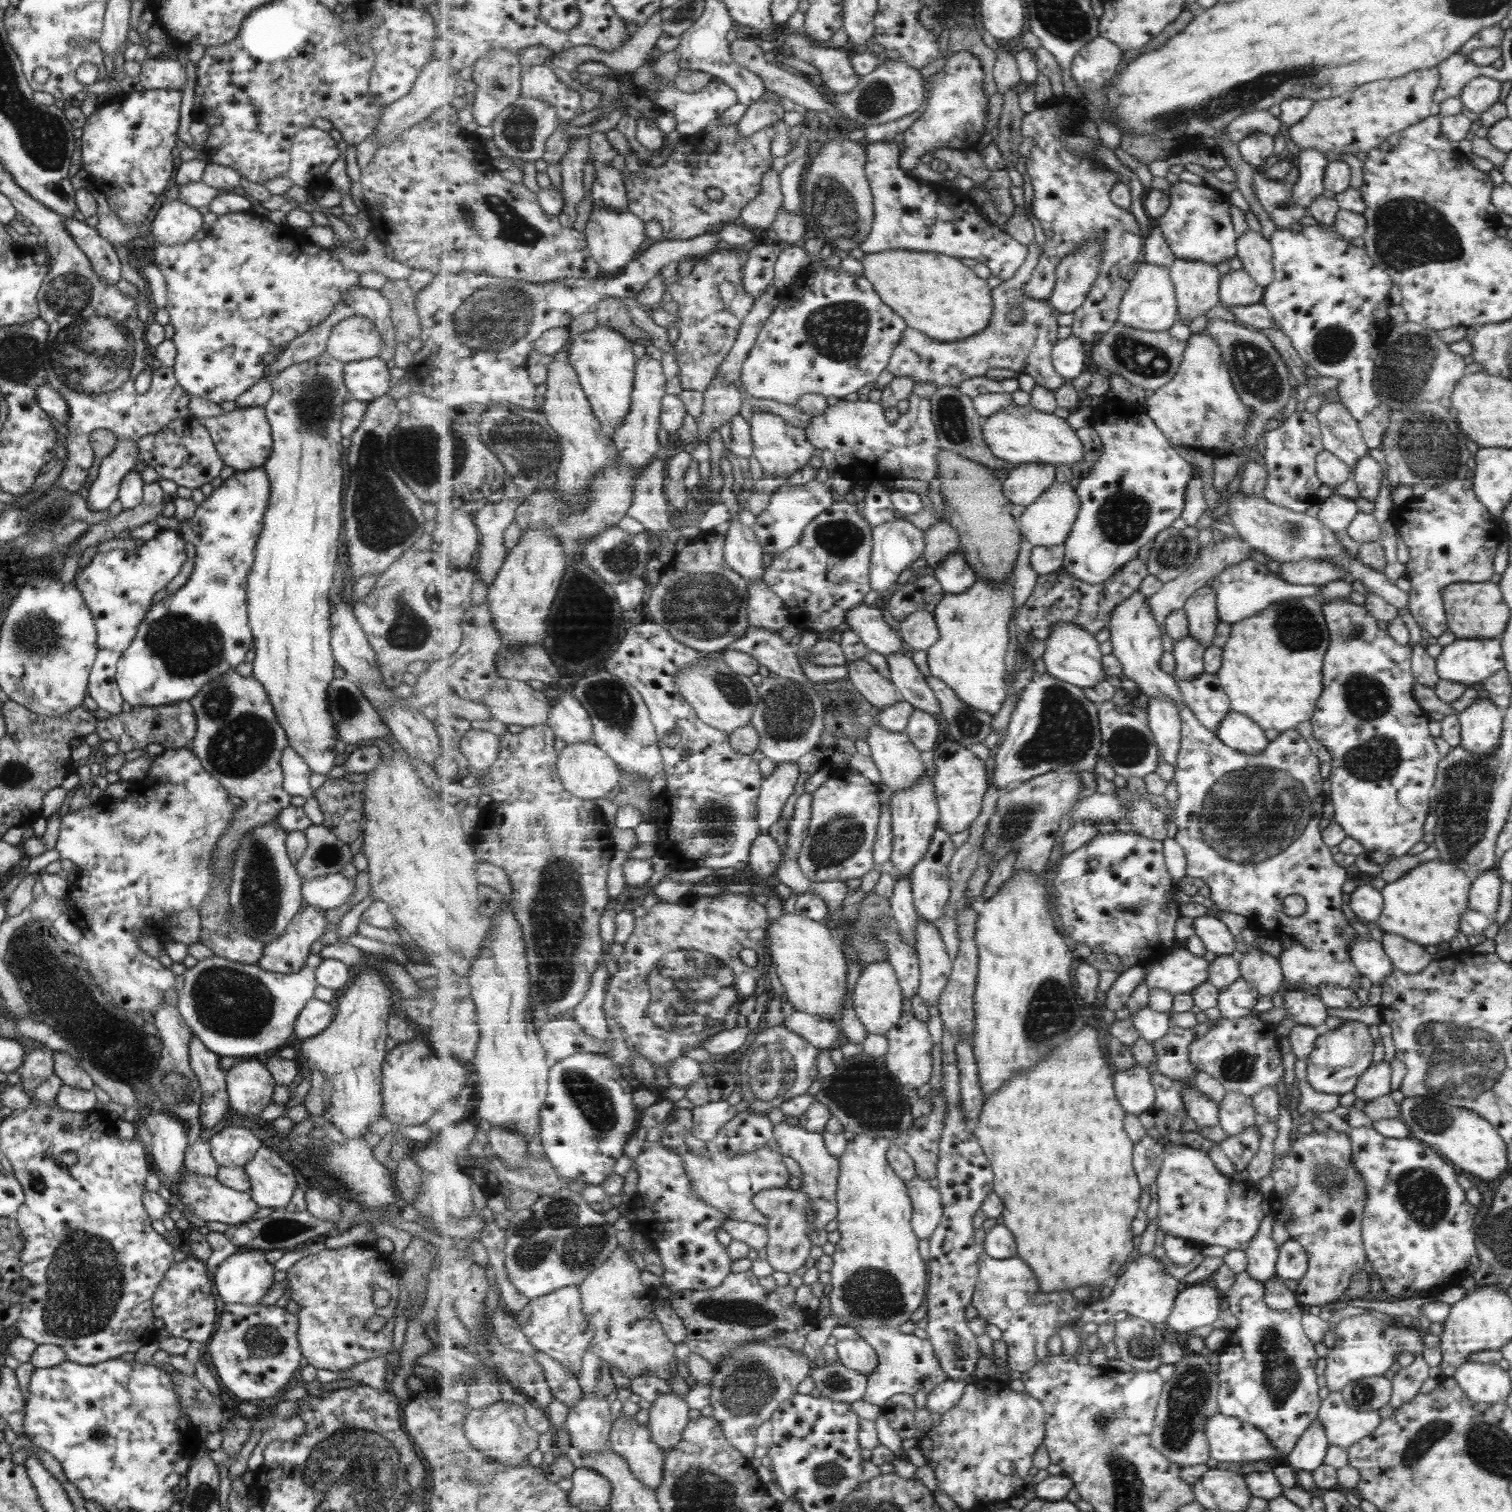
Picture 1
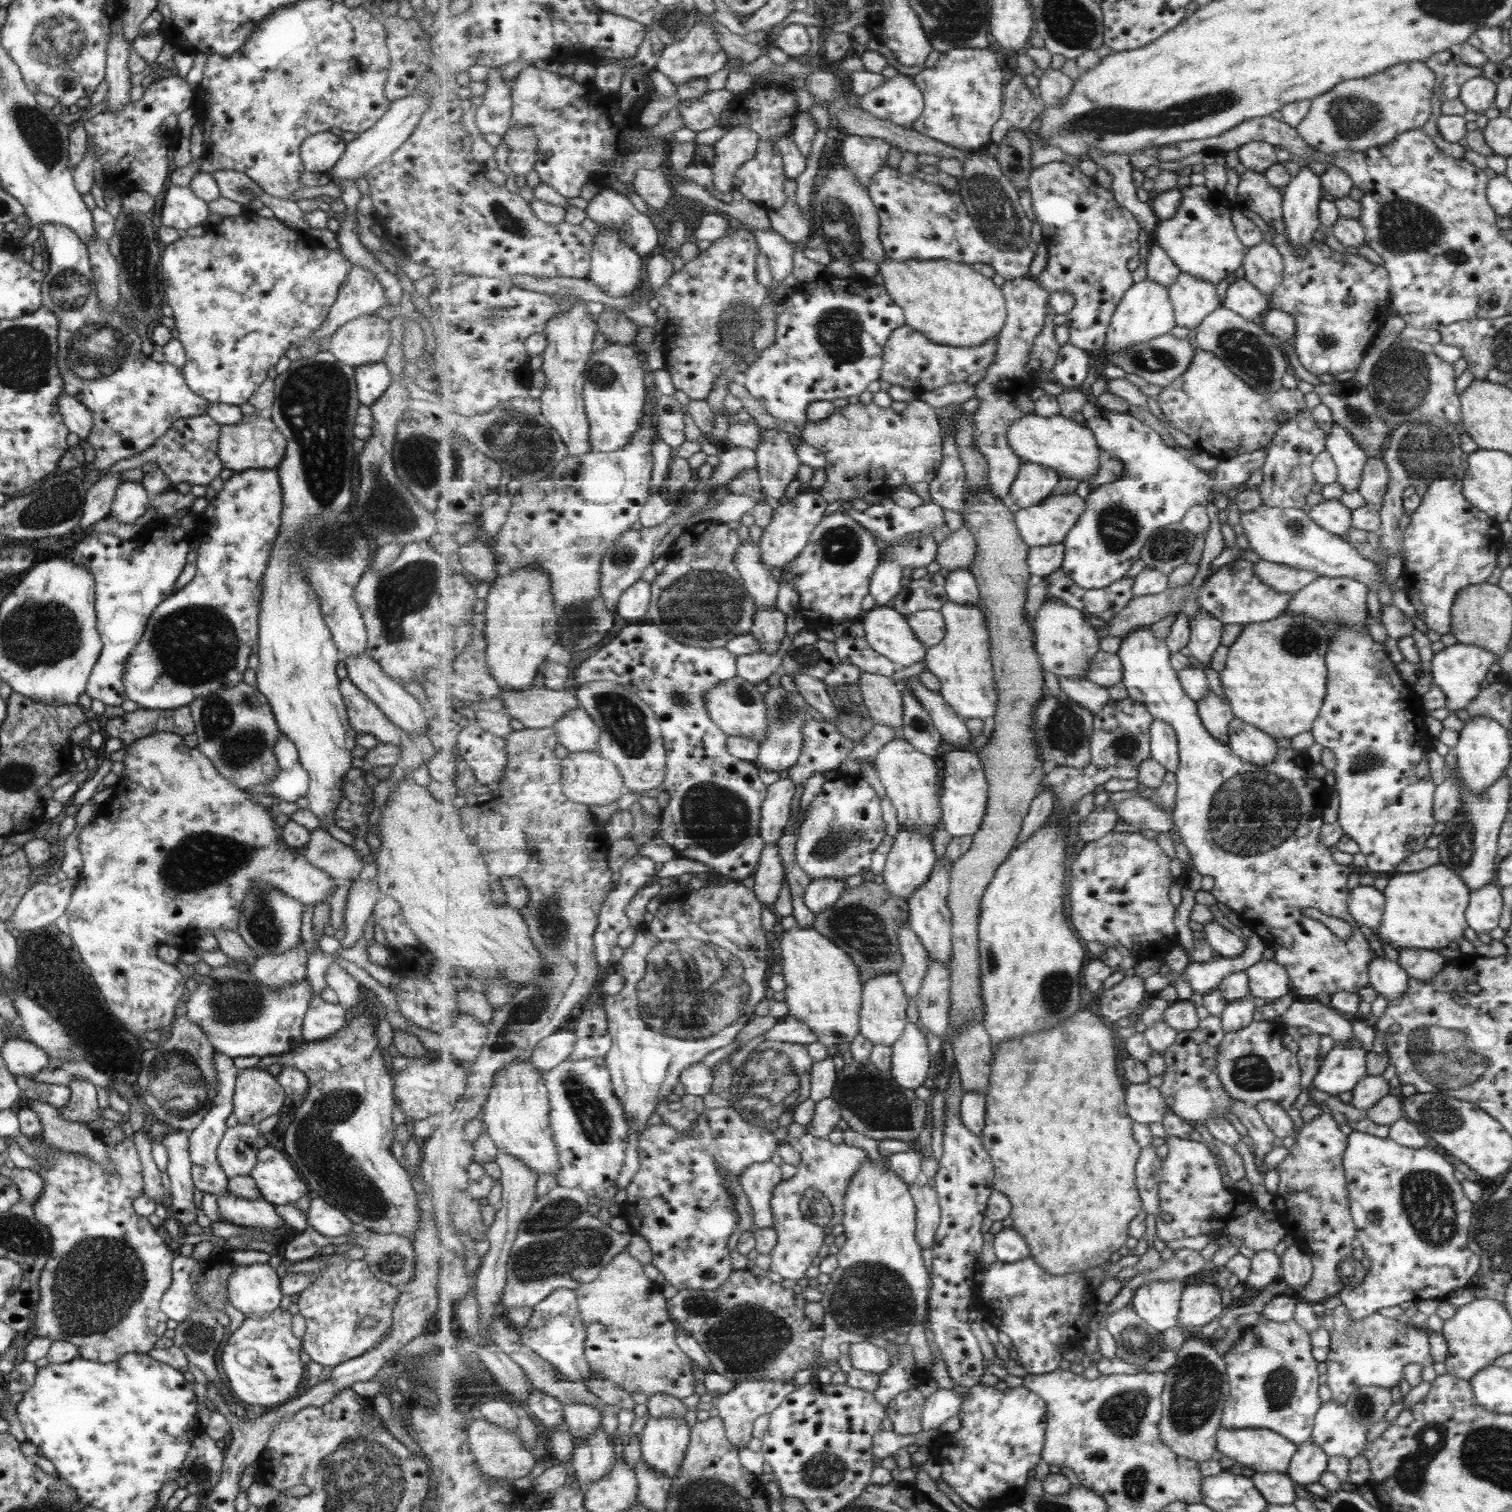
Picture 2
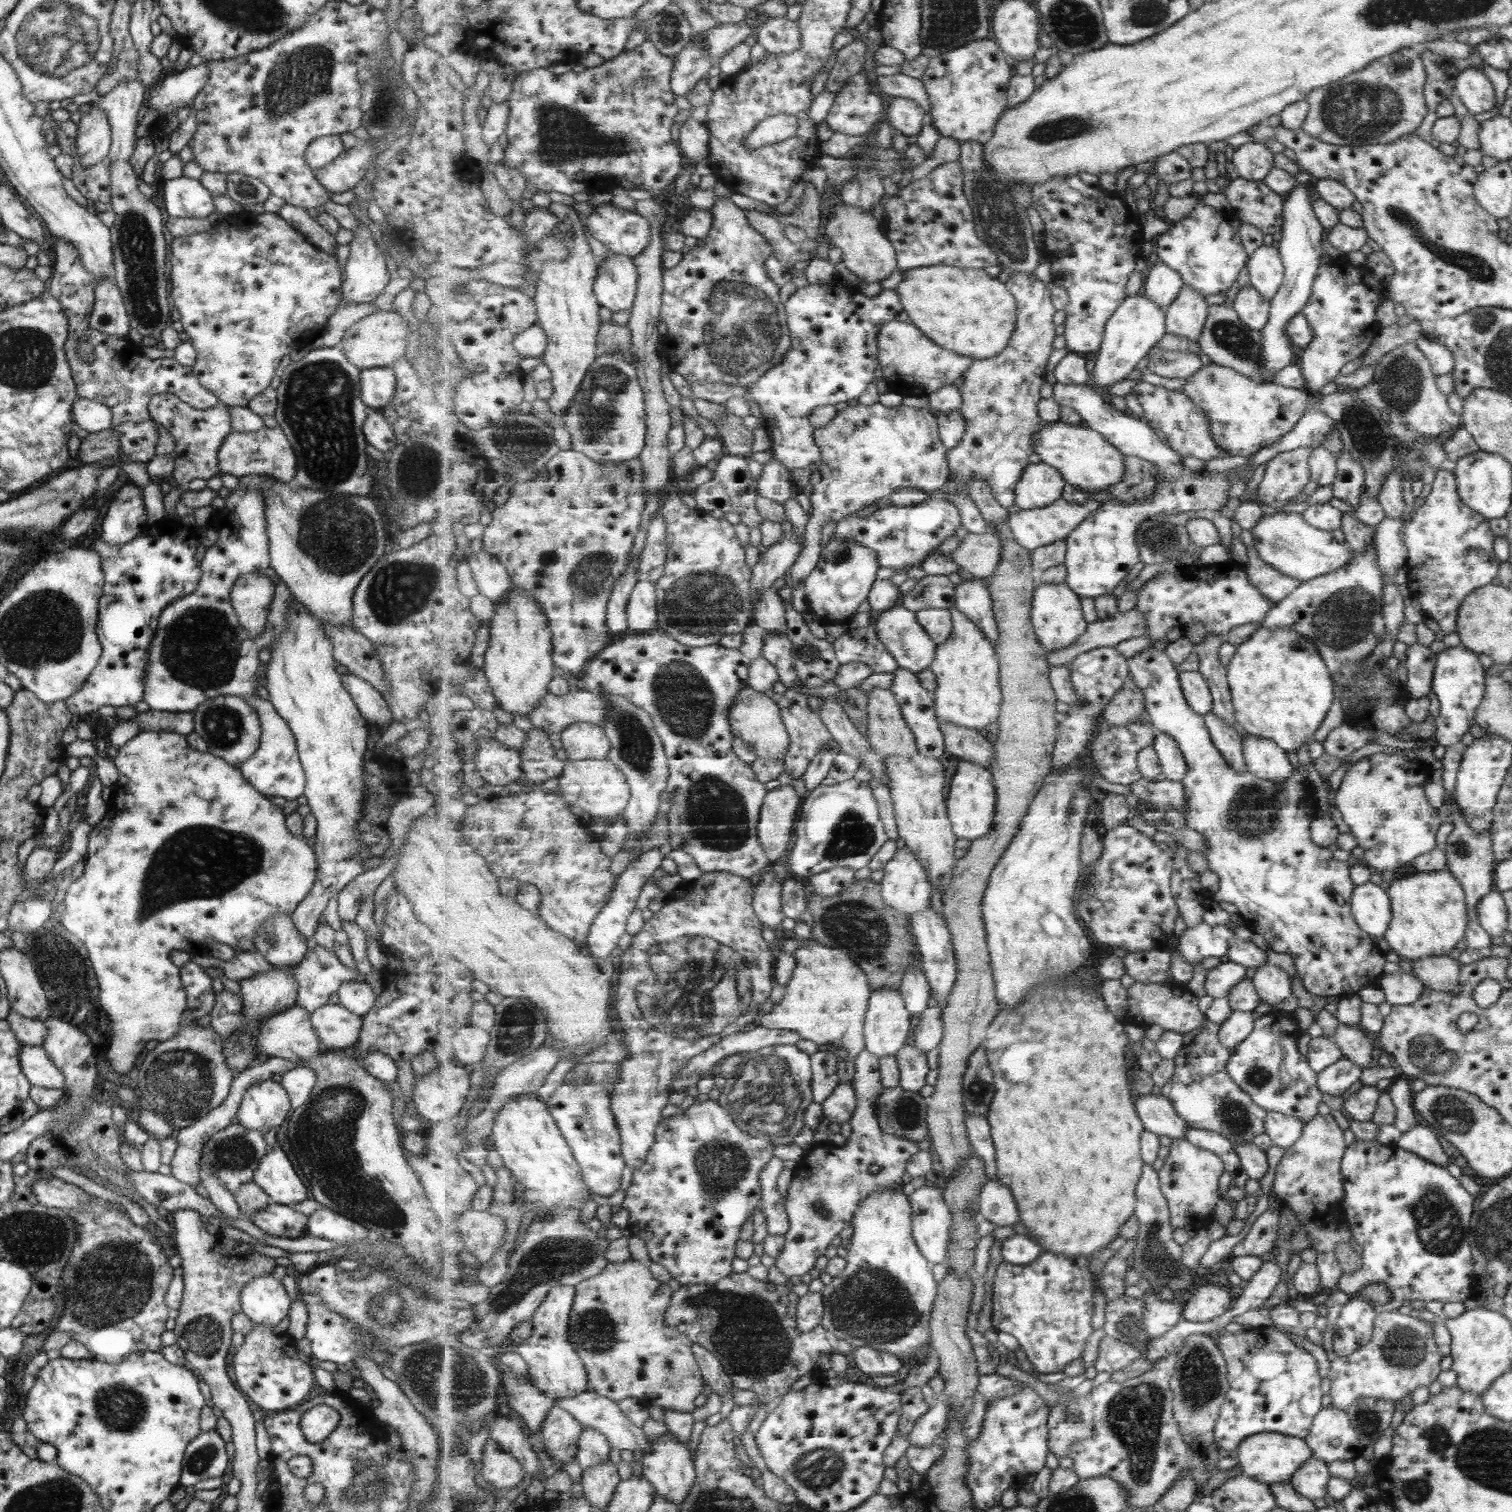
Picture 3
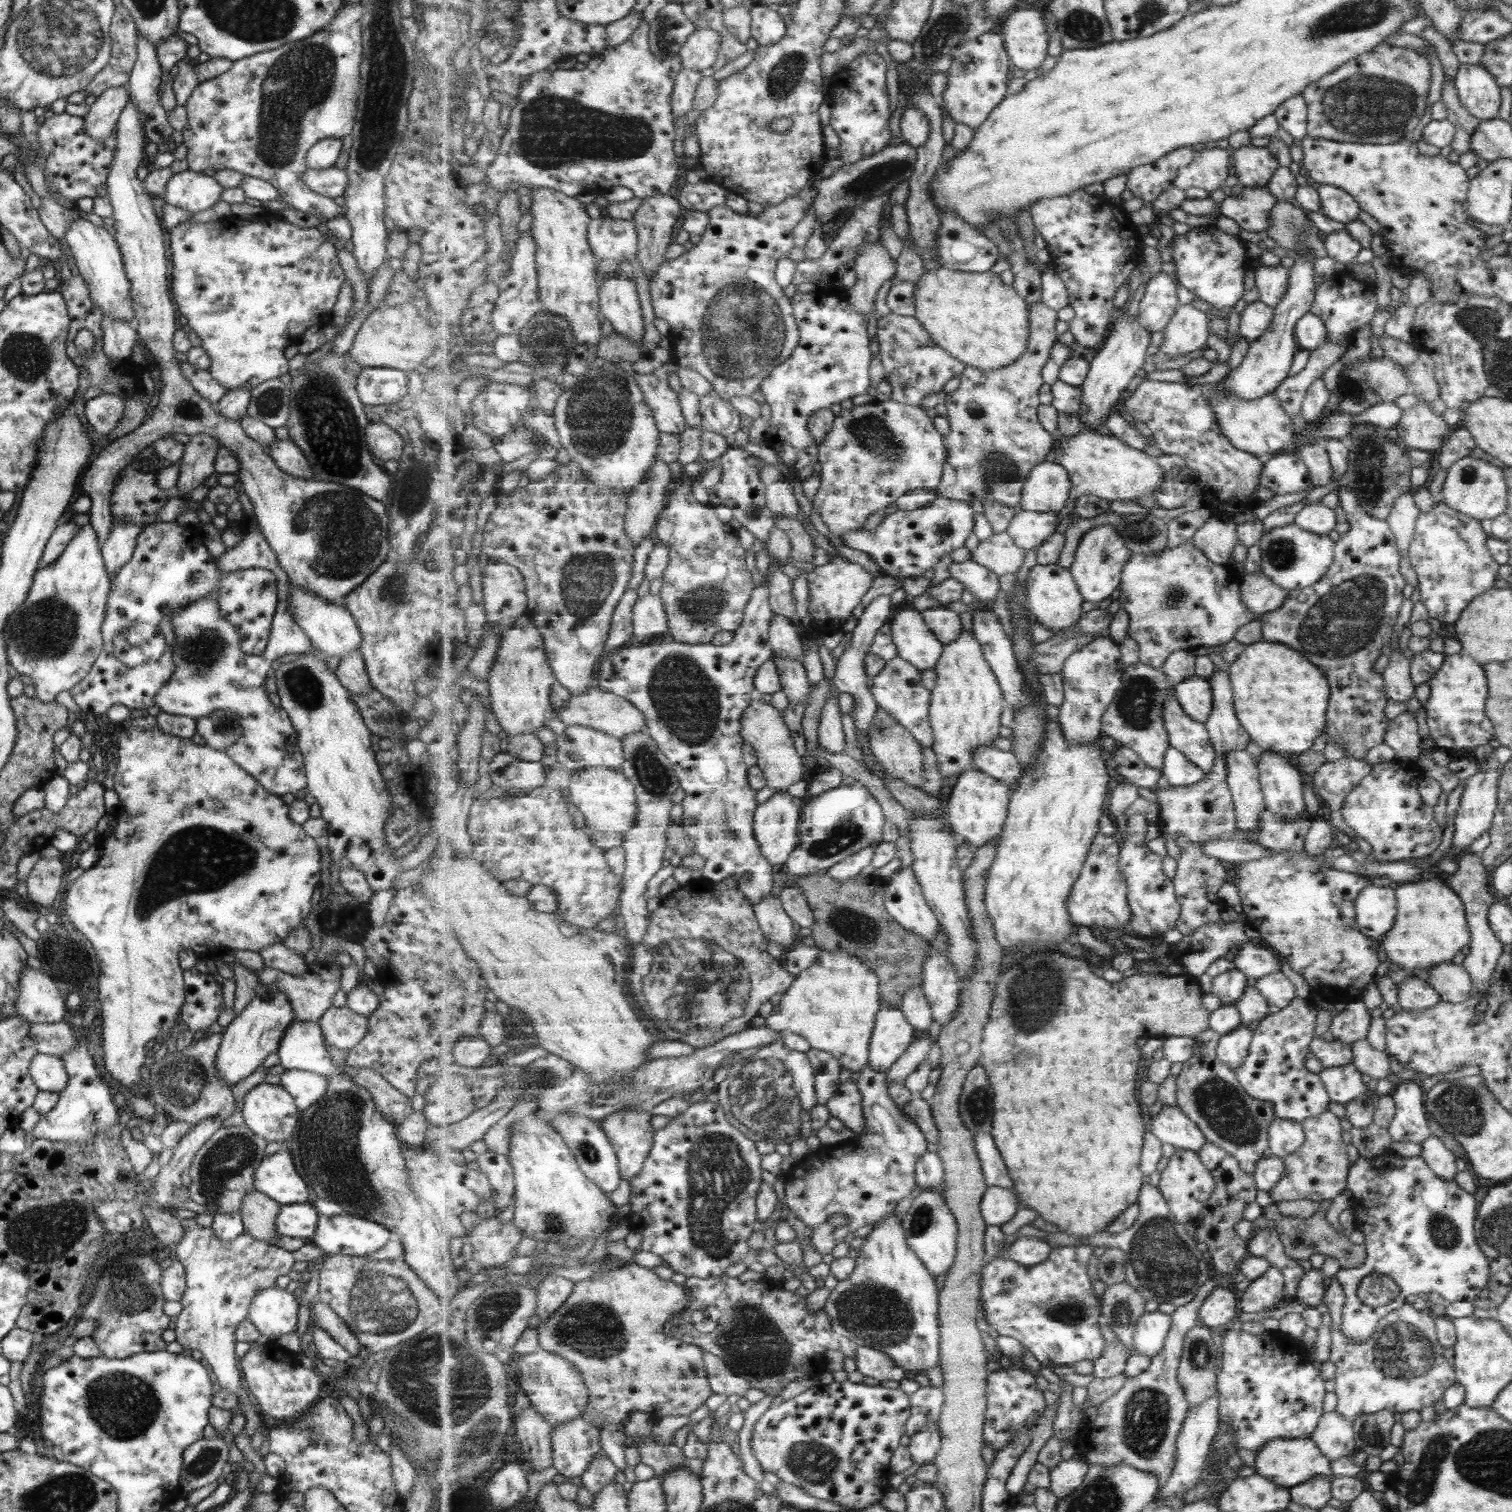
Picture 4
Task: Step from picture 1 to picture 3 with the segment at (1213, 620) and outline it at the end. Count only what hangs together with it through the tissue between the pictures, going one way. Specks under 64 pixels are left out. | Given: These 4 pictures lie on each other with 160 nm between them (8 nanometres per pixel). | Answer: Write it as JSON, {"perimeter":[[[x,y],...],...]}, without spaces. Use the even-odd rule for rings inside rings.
{"perimeter":[[[1208,634],[1204,641],[1194,646],[1194,652],[1197,653],[1200,660],[1198,672],[1210,686],[1212,697],[1214,698],[1214,711],[1217,716],[1233,728],[1235,716],[1231,706],[1231,687],[1228,681],[1228,666],[1220,662],[1221,646],[1225,642],[1223,637]]]}

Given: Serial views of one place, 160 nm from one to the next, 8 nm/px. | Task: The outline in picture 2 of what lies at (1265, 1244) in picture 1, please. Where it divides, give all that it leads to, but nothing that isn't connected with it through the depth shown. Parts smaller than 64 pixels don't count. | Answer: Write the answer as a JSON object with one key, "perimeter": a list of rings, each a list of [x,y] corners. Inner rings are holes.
{"perimeter":[[[1255,1251],[1252,1258],[1250,1258],[1250,1269],[1245,1283],[1259,1291],[1276,1278],[1279,1278],[1279,1270],[1280,1261],[1273,1251]]]}

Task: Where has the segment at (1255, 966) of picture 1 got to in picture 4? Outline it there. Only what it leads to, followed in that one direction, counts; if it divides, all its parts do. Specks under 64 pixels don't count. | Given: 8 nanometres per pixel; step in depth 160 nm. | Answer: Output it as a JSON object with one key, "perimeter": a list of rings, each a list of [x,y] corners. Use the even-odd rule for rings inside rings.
{"perimeter":[[[1280,970],[1256,978],[1254,987],[1268,1006],[1277,1006],[1280,1009],[1285,1008],[1289,1001],[1296,996],[1293,984]]]}

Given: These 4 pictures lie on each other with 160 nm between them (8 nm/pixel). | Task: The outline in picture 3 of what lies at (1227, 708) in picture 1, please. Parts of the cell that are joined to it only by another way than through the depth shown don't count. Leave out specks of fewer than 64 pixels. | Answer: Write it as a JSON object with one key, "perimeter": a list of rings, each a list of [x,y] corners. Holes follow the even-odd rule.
{"perimeter":[[[1214,708],[1204,718],[1206,720],[1206,726],[1210,728],[1210,734],[1215,746],[1219,747],[1219,750],[1222,751],[1223,756],[1228,760],[1231,768],[1239,773],[1247,771],[1241,752],[1241,736],[1237,734],[1234,728],[1227,726],[1217,716]]]}

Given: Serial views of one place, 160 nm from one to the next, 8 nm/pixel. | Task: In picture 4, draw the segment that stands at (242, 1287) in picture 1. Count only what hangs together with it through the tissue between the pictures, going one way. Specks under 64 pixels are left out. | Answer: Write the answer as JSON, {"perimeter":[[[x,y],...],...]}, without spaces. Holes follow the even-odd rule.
{"perimeter":[[[276,1286],[255,1293],[248,1306],[246,1319],[259,1334],[268,1338],[293,1333],[297,1324],[297,1292],[288,1292]]]}

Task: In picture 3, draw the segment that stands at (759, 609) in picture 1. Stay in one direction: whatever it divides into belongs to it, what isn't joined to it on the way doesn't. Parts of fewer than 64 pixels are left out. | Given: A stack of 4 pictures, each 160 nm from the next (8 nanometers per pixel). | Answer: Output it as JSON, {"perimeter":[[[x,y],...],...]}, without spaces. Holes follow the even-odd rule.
{"perimeter":[[[773,631],[764,632],[766,634],[766,648],[763,650],[763,657],[775,666],[780,674],[780,681],[791,688],[796,686],[798,674],[795,669],[794,648],[791,639]]]}

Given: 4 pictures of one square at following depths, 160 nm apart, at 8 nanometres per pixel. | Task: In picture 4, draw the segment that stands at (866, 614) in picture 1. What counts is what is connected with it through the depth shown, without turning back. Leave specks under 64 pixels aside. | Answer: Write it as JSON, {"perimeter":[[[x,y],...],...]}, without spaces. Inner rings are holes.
{"perimeter":[[[913,605],[898,607],[891,629],[899,657],[922,672],[936,668],[946,644],[926,626],[924,617]]]}

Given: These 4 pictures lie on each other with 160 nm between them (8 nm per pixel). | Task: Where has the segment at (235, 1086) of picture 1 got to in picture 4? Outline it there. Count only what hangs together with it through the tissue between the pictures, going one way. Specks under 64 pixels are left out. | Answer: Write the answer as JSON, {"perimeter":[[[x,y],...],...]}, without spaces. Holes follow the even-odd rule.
{"perimeter":[[[257,1084],[244,1095],[241,1116],[244,1126],[267,1142],[285,1140],[297,1124],[293,1099],[278,1085]]]}

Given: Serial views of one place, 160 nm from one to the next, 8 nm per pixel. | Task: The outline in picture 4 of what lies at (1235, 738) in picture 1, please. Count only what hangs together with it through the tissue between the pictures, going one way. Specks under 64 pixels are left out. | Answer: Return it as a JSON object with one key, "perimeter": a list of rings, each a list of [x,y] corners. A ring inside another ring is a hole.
{"perimeter":[[[1270,750],[1261,752],[1256,767],[1265,811],[1290,821],[1305,810],[1301,793],[1304,776],[1296,767]]]}

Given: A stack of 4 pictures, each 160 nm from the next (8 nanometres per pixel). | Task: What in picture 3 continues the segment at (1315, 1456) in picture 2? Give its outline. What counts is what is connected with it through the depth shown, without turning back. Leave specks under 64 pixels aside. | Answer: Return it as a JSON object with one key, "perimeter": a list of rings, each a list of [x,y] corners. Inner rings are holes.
{"perimeter":[[[1309,1457],[1295,1474],[1291,1476],[1289,1484],[1295,1492],[1311,1500],[1317,1498],[1328,1499],[1326,1494],[1326,1482],[1330,1477],[1326,1463],[1315,1457]]]}

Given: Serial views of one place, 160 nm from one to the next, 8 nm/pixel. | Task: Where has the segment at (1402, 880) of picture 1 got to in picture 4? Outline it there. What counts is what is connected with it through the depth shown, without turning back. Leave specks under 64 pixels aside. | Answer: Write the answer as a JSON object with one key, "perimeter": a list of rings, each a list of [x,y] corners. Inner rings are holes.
{"perimeter":[[[1440,876],[1404,882],[1395,888],[1395,898],[1397,910],[1393,924],[1381,938],[1387,963],[1393,962],[1411,972],[1413,968],[1422,969],[1450,961],[1460,948],[1469,944],[1462,902]]]}

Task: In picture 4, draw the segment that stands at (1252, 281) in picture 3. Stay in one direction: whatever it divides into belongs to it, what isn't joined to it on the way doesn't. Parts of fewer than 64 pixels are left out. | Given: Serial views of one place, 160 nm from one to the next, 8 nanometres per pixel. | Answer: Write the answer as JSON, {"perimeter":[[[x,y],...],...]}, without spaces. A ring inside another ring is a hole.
{"perimeter":[[[1287,265],[1258,266],[1254,269],[1254,288],[1259,301],[1273,308],[1282,300],[1288,288]]]}

